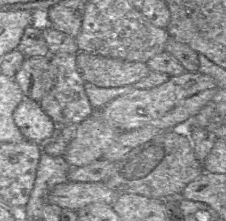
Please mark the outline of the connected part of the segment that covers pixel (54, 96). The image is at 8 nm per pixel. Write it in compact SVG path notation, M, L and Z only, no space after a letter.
M56 54L49 55L49 57L55 68L56 81L39 103L43 111L52 119L54 132L52 136L40 146L43 153L53 157L63 157L78 126L94 112L94 108L91 106L84 89L85 80L77 69L76 54Z

